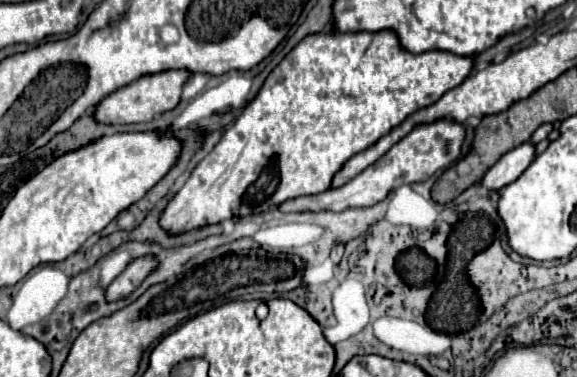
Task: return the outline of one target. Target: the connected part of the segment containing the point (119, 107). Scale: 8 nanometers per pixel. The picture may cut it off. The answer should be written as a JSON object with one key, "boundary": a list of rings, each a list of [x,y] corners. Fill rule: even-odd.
{"boundary":[[[179,68],[179,70],[161,70],[157,74],[143,74],[137,80],[133,80],[131,84],[111,92],[109,96],[105,96],[95,112],[93,118],[101,124],[133,124],[133,122],[149,122],[153,120],[155,114],[173,110],[183,94],[183,86],[189,82],[189,78],[193,76],[193,72],[189,72],[187,68]]]}

